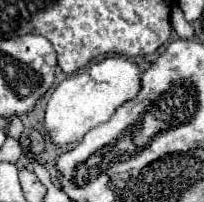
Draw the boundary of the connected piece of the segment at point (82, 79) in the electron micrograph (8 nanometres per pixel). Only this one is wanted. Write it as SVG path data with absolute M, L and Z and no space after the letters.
M111 55L99 63L93 63L89 69L61 81L51 93L45 109L45 129L53 143L67 145L81 141L89 129L111 119L111 115L123 103L127 103L127 99L135 99L139 93L139 79L141 69L137 63L123 55Z

